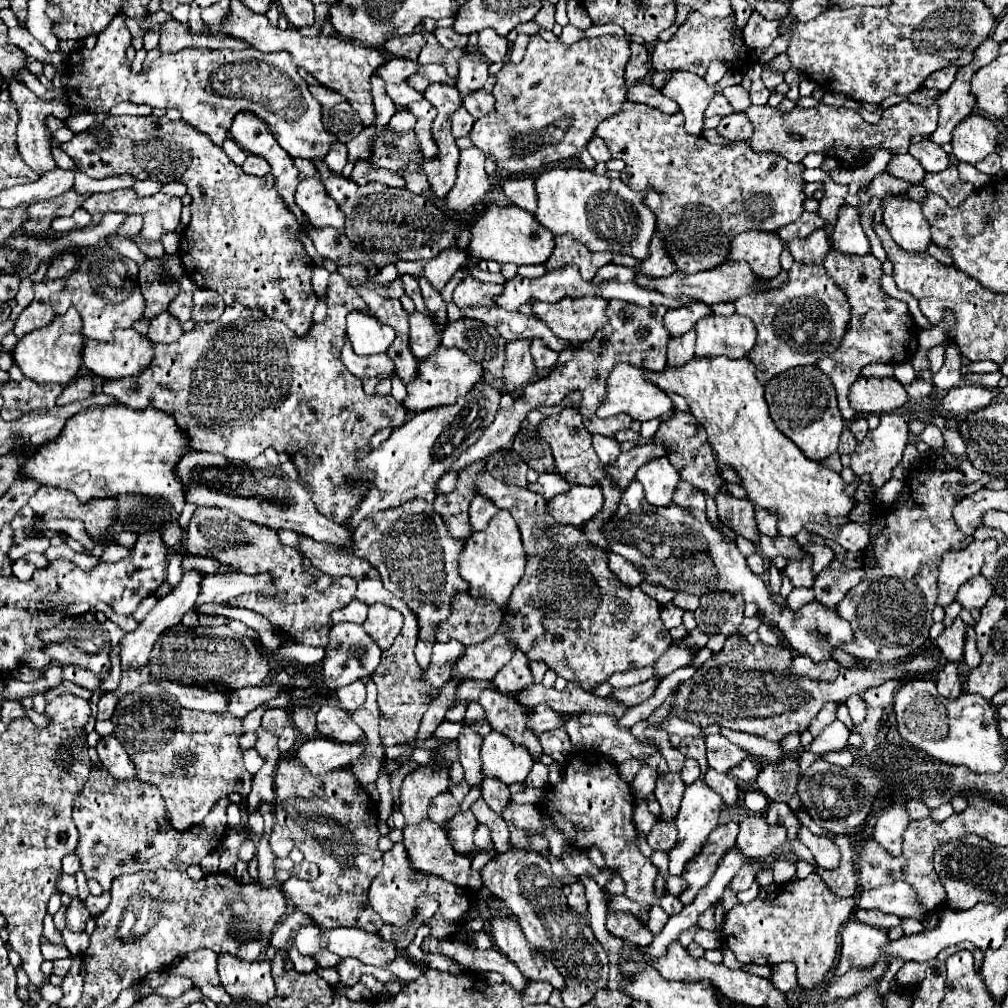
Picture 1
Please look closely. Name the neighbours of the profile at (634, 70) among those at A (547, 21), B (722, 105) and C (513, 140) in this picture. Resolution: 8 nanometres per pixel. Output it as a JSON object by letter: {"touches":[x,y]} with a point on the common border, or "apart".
{"A":"apart","B":"apart","C":{"touches":[625,64]}}

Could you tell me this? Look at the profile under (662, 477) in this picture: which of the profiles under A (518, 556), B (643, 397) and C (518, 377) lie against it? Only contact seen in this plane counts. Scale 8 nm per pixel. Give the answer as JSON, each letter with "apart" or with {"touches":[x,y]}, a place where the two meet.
{"A":"apart","B":"apart","C":"apart"}

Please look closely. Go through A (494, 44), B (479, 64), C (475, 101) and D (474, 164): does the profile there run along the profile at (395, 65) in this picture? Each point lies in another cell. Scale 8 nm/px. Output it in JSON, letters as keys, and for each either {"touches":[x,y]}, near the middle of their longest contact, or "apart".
{"A":"apart","B":"apart","C":"apart","D":"apart"}

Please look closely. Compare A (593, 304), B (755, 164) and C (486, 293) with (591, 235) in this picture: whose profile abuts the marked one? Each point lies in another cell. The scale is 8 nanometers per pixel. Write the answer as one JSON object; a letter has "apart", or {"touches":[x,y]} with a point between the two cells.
{"A":"apart","B":{"touches":[643,200]},"C":"apart"}

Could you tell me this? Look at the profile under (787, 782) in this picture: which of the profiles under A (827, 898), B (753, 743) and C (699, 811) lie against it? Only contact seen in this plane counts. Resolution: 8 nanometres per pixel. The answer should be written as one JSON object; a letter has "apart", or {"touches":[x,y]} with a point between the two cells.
{"A":"apart","B":{"touches":[775,760]},"C":"apart"}

